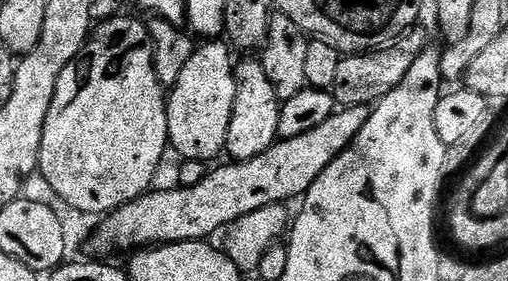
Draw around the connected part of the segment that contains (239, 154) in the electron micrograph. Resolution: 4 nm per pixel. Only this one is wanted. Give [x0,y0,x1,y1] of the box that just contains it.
[224,58,282,161]

